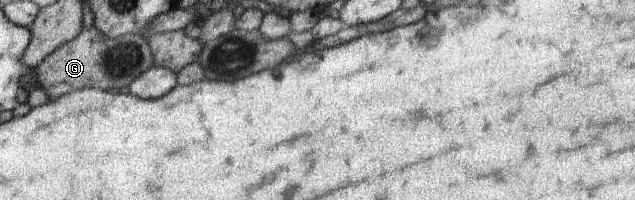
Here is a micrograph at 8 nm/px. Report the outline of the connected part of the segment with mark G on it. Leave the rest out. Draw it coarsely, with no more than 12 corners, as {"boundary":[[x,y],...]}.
{"boundary":[[97,26],[38,67],[52,101],[123,90],[153,64],[146,36]]}

